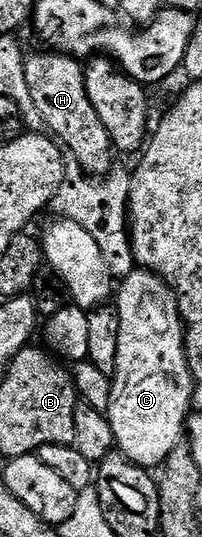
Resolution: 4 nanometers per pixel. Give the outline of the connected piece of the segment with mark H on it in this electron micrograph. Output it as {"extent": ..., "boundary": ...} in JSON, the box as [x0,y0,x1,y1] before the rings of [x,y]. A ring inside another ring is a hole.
{"extent":[24,52,115,177],"boundary":[[[49,52],[53,54],[29,55],[24,61],[25,81],[32,100],[32,109],[38,113],[43,120],[45,127],[58,141],[68,150],[71,150],[78,164],[89,174],[103,177],[111,171],[115,161],[115,154],[112,149],[110,134],[103,127],[103,122],[99,114],[95,111],[95,106],[91,104],[90,97],[87,96],[84,67],[78,59],[73,59],[69,55],[60,52]]]}

